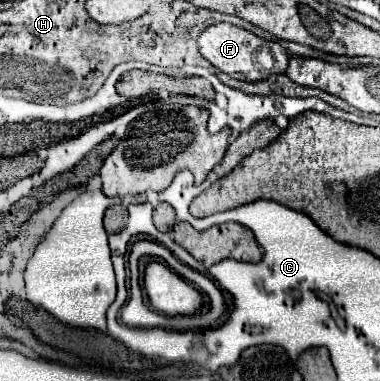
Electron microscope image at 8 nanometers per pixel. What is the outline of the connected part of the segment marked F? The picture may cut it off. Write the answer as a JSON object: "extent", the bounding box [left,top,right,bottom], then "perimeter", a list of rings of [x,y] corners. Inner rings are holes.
{"extent":[199,23,291,83],"perimeter":[[[231,23],[211,25],[209,29],[205,29],[205,33],[201,33],[201,37],[199,37],[199,49],[201,49],[201,55],[213,67],[217,67],[219,71],[227,73],[233,79],[241,79],[241,81],[249,81],[249,83],[263,81],[263,79],[269,79],[271,75],[285,73],[289,59],[291,59],[291,55],[279,43],[261,39]]]}

